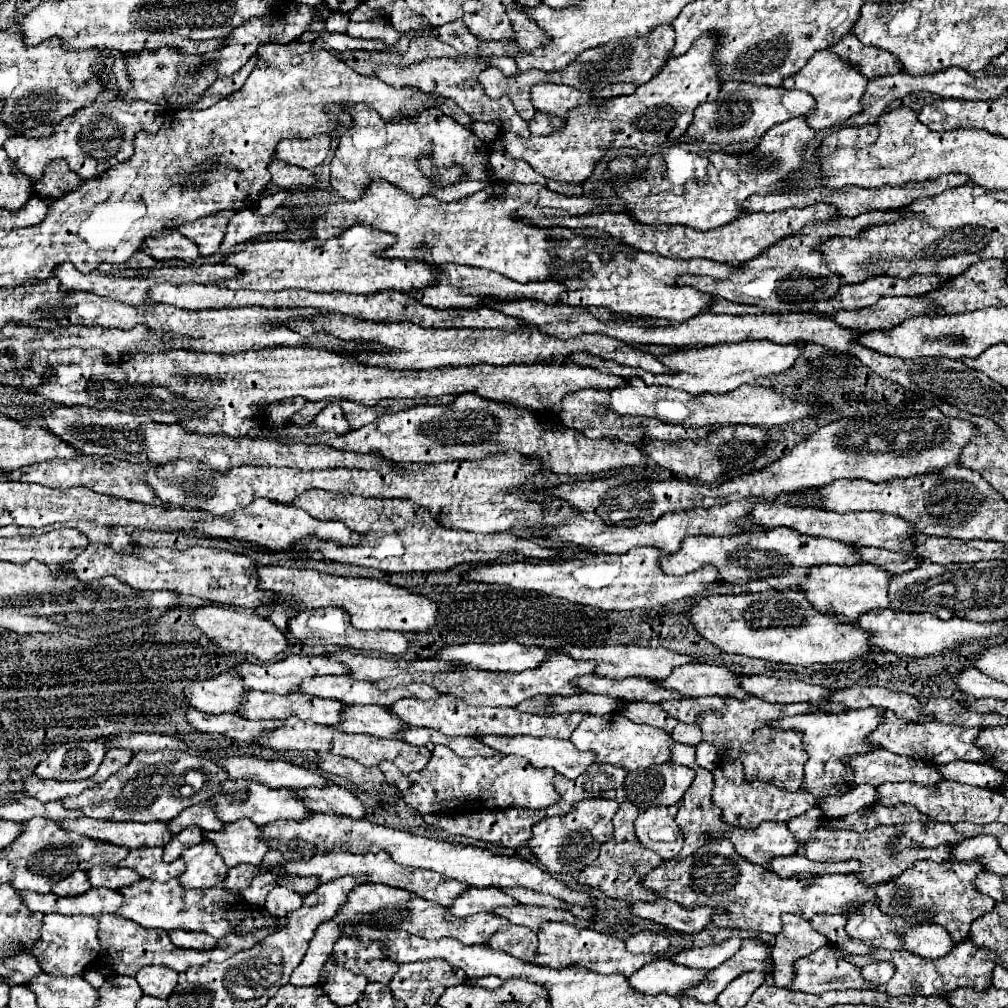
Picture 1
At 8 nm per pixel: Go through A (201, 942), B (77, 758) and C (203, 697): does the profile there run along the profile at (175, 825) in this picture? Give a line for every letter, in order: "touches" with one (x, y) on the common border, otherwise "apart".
A: apart
B: apart
C: apart

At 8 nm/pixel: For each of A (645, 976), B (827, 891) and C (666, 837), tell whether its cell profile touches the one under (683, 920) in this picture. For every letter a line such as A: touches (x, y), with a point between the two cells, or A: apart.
A: apart
B: touches (686, 906)
C: apart

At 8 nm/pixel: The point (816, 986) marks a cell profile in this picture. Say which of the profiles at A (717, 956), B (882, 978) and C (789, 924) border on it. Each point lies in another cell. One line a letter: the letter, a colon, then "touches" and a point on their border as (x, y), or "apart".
A: apart
B: touches (866, 980)
C: touches (799, 958)

